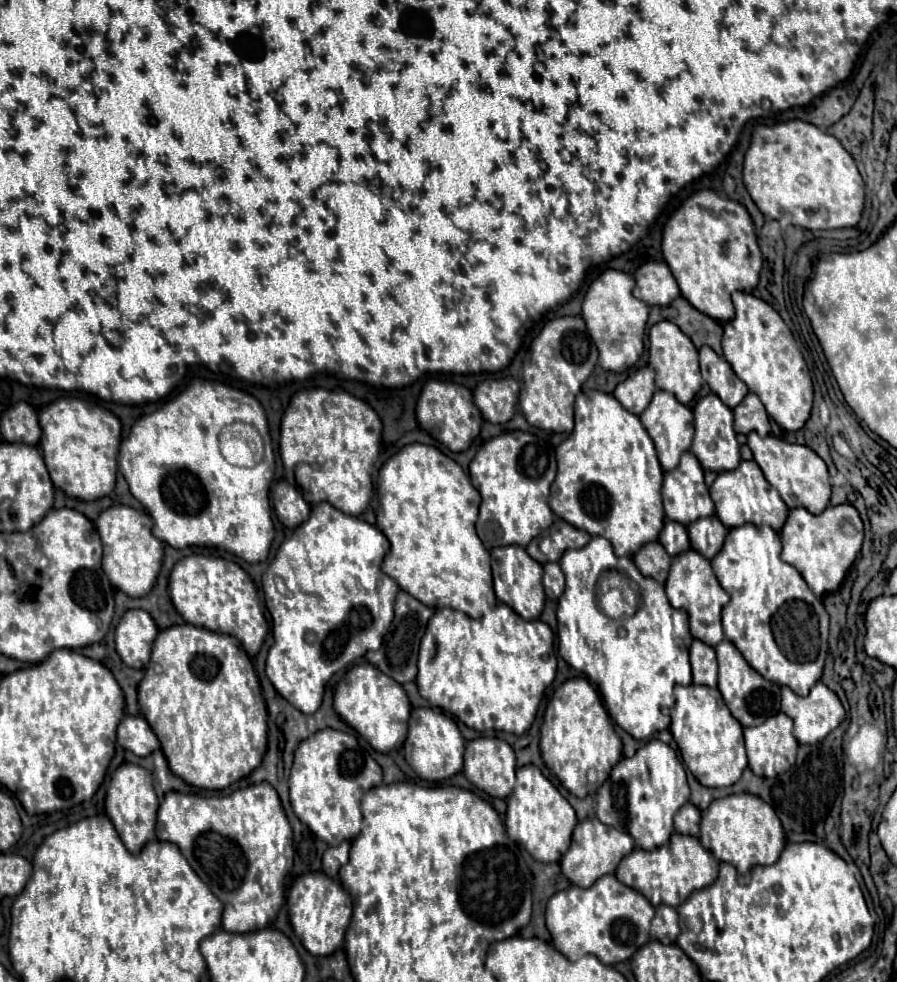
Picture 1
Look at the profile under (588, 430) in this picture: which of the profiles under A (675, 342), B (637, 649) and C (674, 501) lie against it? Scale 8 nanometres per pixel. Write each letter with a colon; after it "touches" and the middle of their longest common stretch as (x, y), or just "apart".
A: apart
B: touches (612, 545)
C: touches (661, 497)

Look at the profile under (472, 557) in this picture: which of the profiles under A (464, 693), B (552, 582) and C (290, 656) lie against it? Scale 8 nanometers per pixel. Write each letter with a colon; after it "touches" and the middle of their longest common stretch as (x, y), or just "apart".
A: touches (466, 613)
B: apart
C: touches (385, 557)

